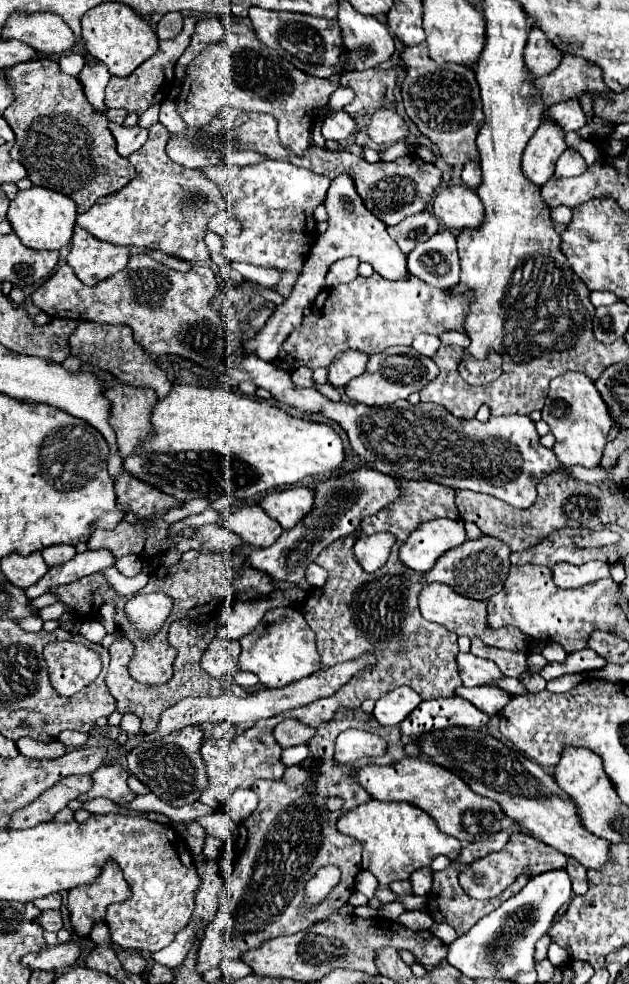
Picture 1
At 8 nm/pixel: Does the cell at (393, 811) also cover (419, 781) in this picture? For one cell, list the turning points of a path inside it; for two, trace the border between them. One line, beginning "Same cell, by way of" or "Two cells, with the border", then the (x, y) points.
Two cells, with the border (373, 799), (409, 802), (411, 805), (427, 812), (436, 821), (438, 828), (444, 834), (454, 836), (454, 838), (457, 838), (464, 844)

